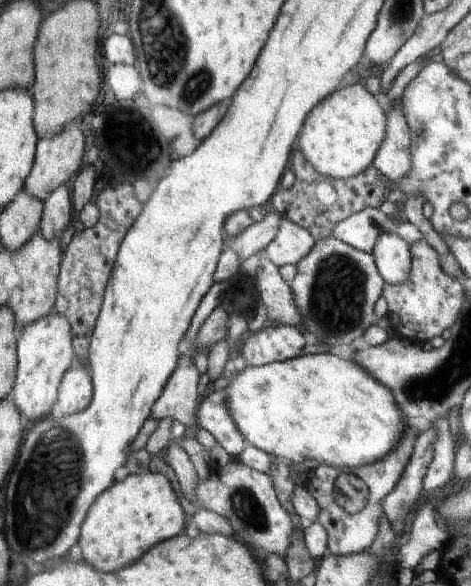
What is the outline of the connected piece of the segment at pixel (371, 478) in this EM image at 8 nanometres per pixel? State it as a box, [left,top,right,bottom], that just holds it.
[302,427,418,556]

